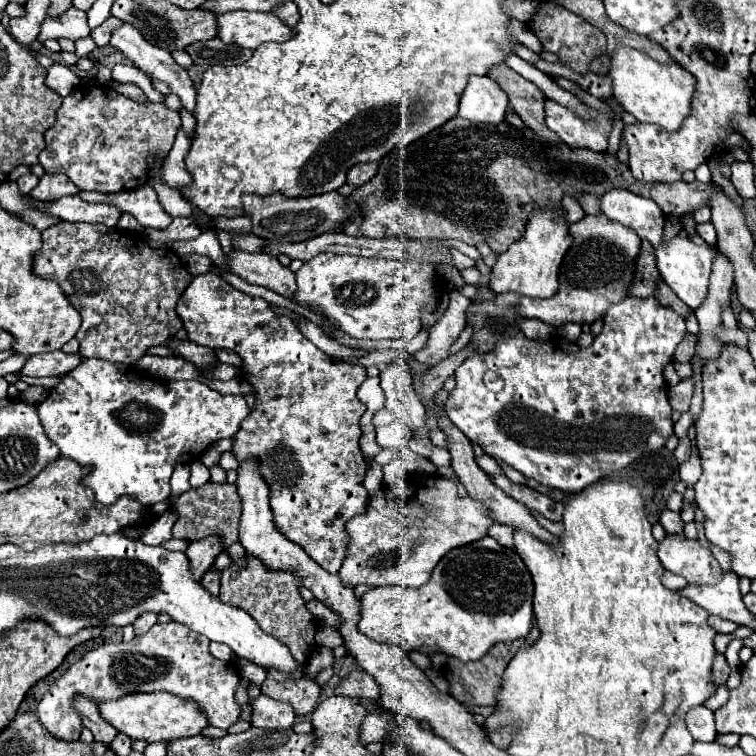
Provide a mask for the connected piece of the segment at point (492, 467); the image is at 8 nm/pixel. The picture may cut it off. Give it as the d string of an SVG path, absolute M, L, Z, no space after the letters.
M486 454L476 456L476 462L478 462L478 466L480 466L486 474L496 474L496 472L502 472L502 470L500 470L500 466L496 464L496 460L494 460L494 458L490 458L490 456L486 456Z

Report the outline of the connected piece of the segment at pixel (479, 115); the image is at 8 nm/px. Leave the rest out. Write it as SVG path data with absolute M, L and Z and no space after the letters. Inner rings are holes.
M472 76L460 98L458 116L474 124L500 124L504 120L506 106L506 92L490 76Z

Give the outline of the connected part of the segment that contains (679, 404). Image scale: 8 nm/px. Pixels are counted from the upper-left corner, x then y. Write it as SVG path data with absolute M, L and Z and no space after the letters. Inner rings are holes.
M686 378L686 380L680 380L678 386L672 386L668 388L668 400L670 400L670 406L678 412L686 412L688 406L690 406L690 398L692 398L692 378Z

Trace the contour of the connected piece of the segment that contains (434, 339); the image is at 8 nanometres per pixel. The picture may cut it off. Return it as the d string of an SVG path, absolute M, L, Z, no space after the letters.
M458 290L450 294L450 304L444 316L430 328L428 346L414 354L414 360L426 366L436 366L450 354L450 346L466 326L466 312L472 300L462 296Z

